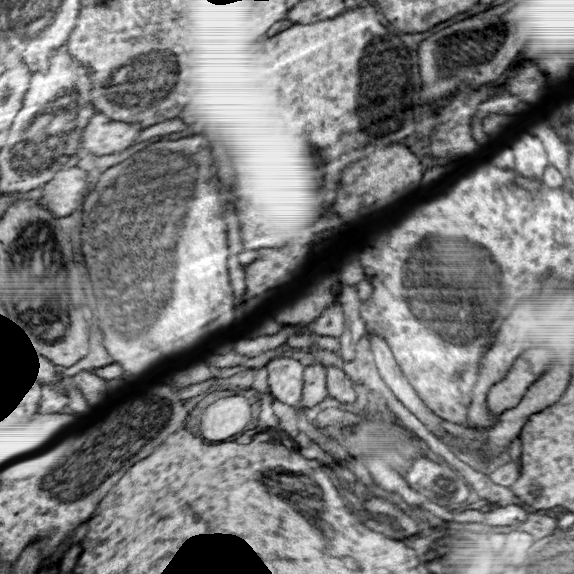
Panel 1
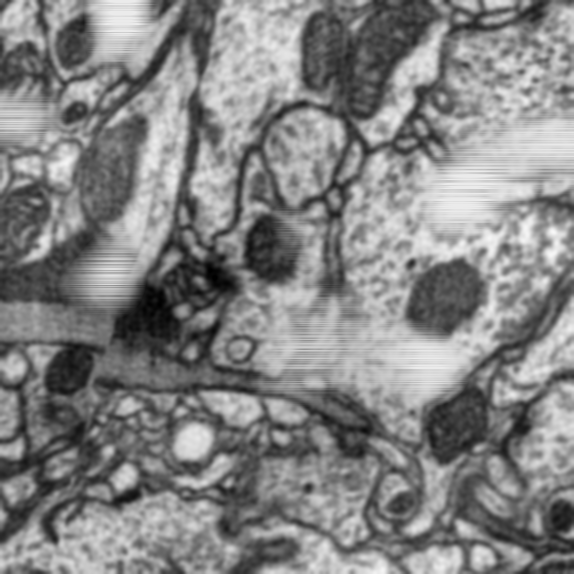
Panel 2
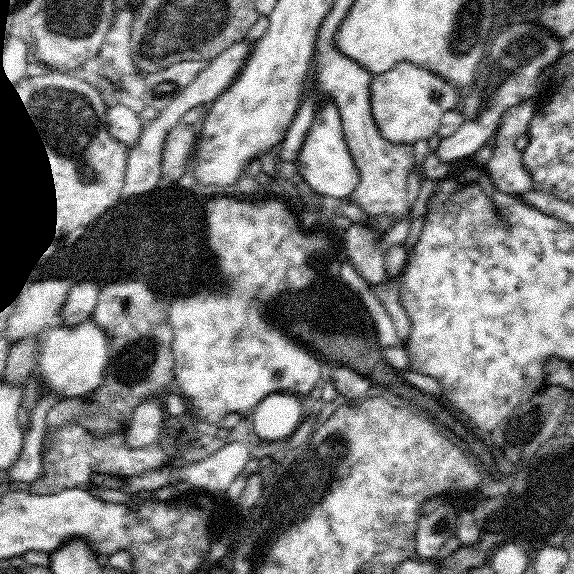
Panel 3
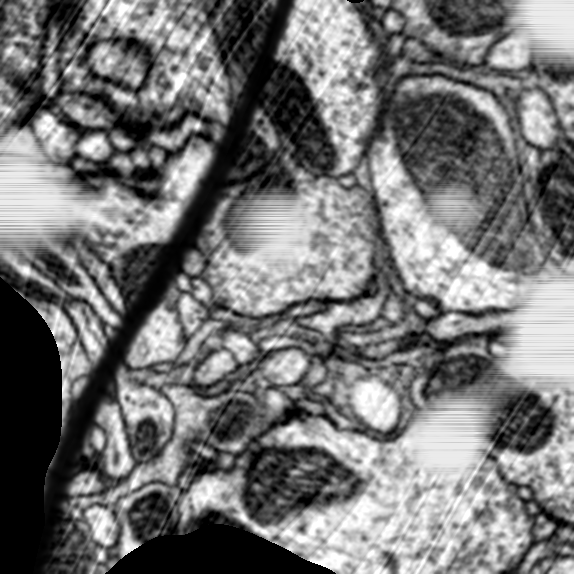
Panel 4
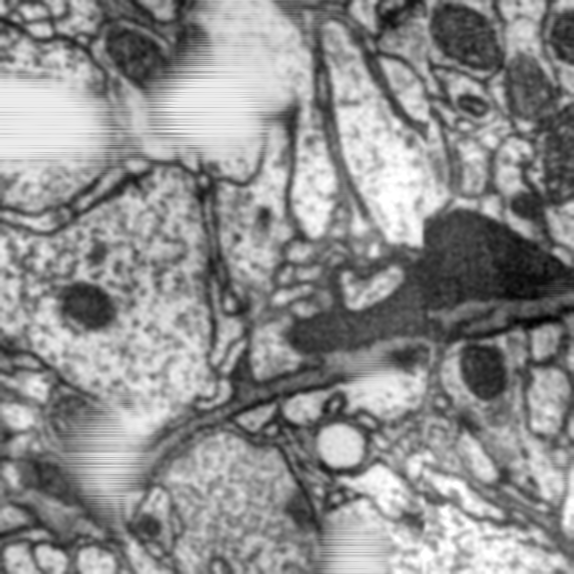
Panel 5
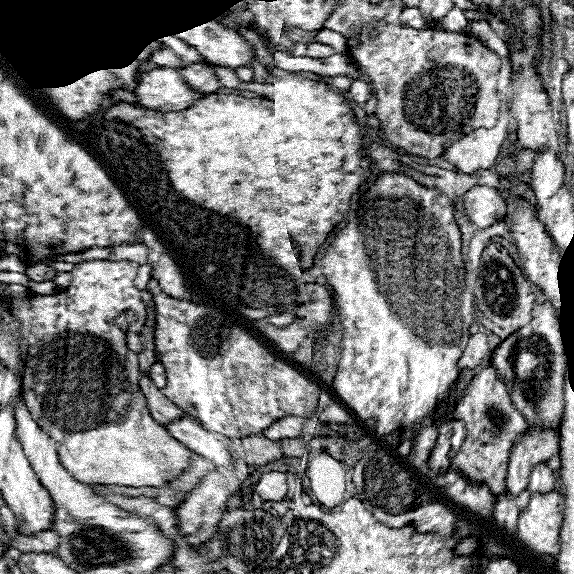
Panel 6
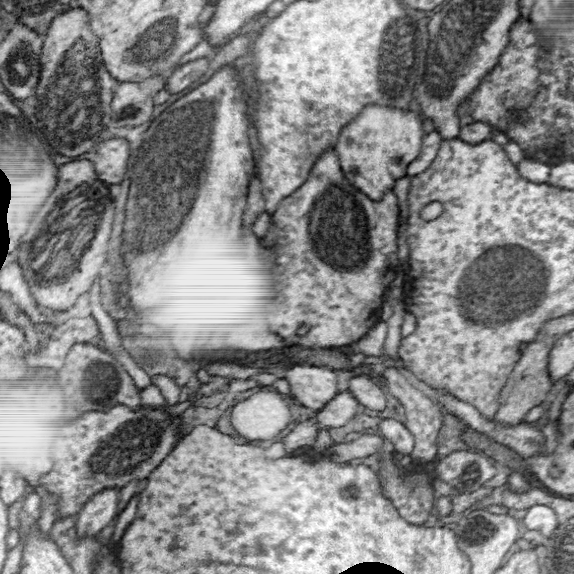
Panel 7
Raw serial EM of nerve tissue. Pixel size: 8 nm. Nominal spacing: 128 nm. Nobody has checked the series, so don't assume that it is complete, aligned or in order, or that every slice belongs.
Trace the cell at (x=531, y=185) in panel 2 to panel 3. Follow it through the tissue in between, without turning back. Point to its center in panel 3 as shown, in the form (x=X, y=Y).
(x=556, y=208)

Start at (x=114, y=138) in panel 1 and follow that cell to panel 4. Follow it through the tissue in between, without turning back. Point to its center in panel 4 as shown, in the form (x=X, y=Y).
(x=515, y=51)

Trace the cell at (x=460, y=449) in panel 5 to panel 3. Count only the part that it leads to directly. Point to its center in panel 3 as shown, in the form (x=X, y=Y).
(x=144, y=432)

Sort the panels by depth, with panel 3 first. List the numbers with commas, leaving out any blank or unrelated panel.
3, 5, 2, 7, 1, 4, 6

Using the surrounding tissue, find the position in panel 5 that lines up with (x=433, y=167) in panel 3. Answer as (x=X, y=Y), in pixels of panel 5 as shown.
(x=199, y=192)

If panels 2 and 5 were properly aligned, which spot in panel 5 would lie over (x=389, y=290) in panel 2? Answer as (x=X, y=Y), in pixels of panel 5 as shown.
(x=154, y=297)

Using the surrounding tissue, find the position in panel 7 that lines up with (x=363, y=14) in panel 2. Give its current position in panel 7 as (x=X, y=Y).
(x=435, y=12)

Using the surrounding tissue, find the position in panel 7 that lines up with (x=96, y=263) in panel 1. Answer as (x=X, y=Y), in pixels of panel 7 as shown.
(x=123, y=220)

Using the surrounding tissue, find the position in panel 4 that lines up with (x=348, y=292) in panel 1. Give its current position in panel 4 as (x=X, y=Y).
(x=212, y=290)

